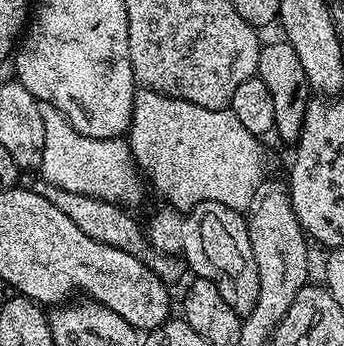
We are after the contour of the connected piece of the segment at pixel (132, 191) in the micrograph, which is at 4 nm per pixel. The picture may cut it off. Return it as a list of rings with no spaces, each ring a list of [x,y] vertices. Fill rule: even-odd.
[[[41,102],[40,112],[42,125],[46,125],[46,145],[42,145],[38,171],[45,182],[59,189],[119,204],[125,209],[134,209],[132,207],[143,201],[146,183],[127,138],[103,139],[78,133],[53,103]]]

